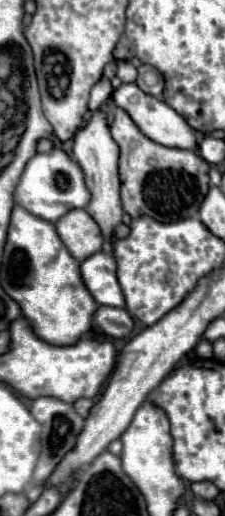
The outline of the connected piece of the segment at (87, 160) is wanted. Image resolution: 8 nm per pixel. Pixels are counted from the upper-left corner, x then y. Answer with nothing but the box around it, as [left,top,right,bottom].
[74,112,122,240]

